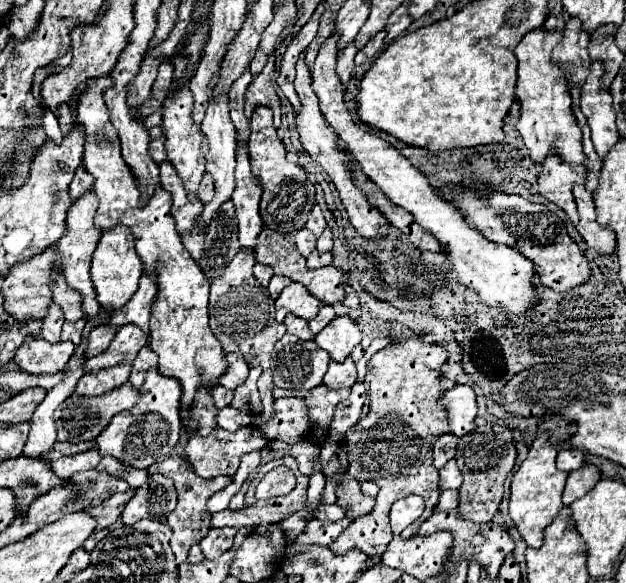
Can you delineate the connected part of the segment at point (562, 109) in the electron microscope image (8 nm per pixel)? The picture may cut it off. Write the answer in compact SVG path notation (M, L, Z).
M544 27L534 29L524 35L524 39L514 49L518 59L518 85L516 97L520 101L520 121L518 131L530 149L530 157L534 163L542 163L550 153L552 145L556 153L570 163L584 163L586 155L582 153L582 131L576 125L570 107L570 91L560 73L560 67L552 61L552 49L562 41L562 31L546 31Z

